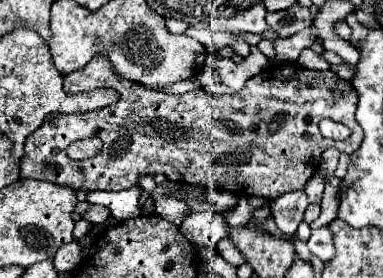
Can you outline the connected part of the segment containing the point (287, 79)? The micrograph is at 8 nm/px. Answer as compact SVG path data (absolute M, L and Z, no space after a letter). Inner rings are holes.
M96 57L86 65L82 71L74 71L64 75L64 91L66 93L88 93L94 89L114 89L120 97L116 105L88 111L88 113L50 113L44 119L44 123L26 137L24 147L24 161L22 161L22 179L38 179L38 181L52 181L56 185L70 187L74 191L122 191L140 185L142 175L156 177L158 173L166 175L174 183L186 183L186 185L202 185L206 189L218 189L218 191L230 191L234 195L252 195L252 197L264 197L264 199L276 199L288 191L300 191L304 189L306 181L316 173L320 163L320 151L324 153L328 147L336 147L342 153L352 155L362 141L362 129L356 123L356 95L350 89L348 83L338 81L338 77L332 71L314 71L306 69L298 63L280 63L269 66L260 75L250 78L241 92L230 92L223 95L212 95L204 89L196 89L184 95L166 95L160 91L144 89L142 85L118 79L112 73L112 65L106 57ZM334 91L340 91L342 95L336 97ZM324 117L334 117L338 123L352 129L352 135L346 141L326 141L320 135L318 123ZM88 137L100 137L104 141L102 147L102 161L98 157L98 163L84 163L84 161L72 161L66 155L66 147L76 139L88 139ZM48 165L58 165L58 171L50 171Z

